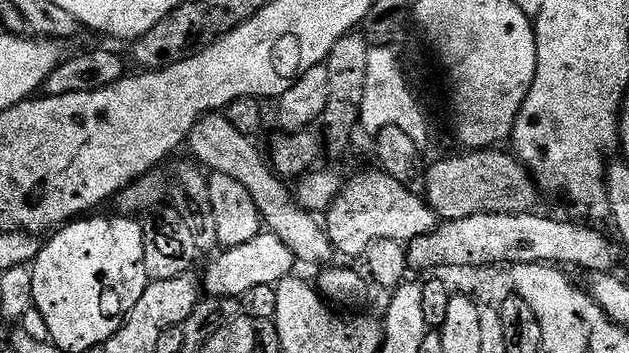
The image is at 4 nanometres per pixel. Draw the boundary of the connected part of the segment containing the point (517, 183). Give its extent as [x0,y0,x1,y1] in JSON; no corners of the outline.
[423,149,539,220]

